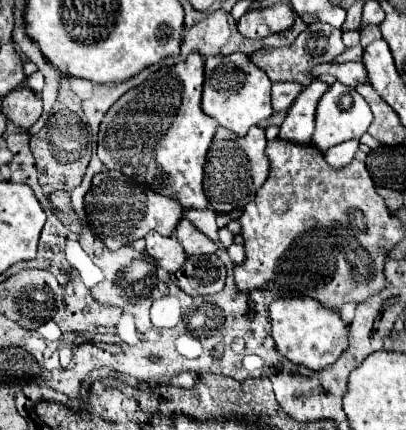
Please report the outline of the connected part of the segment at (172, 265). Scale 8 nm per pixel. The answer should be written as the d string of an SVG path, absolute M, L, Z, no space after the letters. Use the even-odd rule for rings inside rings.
M156 232L146 236L146 252L150 252L154 260L170 274L180 270L188 258L182 244L174 236L158 236Z

